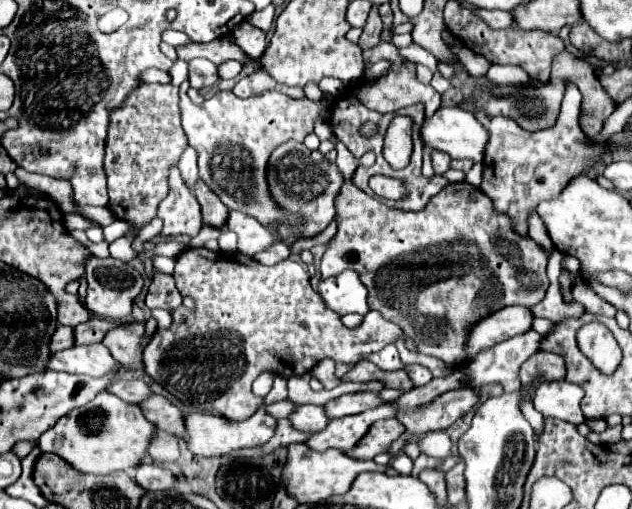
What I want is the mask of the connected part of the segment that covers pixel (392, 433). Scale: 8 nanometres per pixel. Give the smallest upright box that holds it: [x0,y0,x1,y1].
[345,421,405,459]

